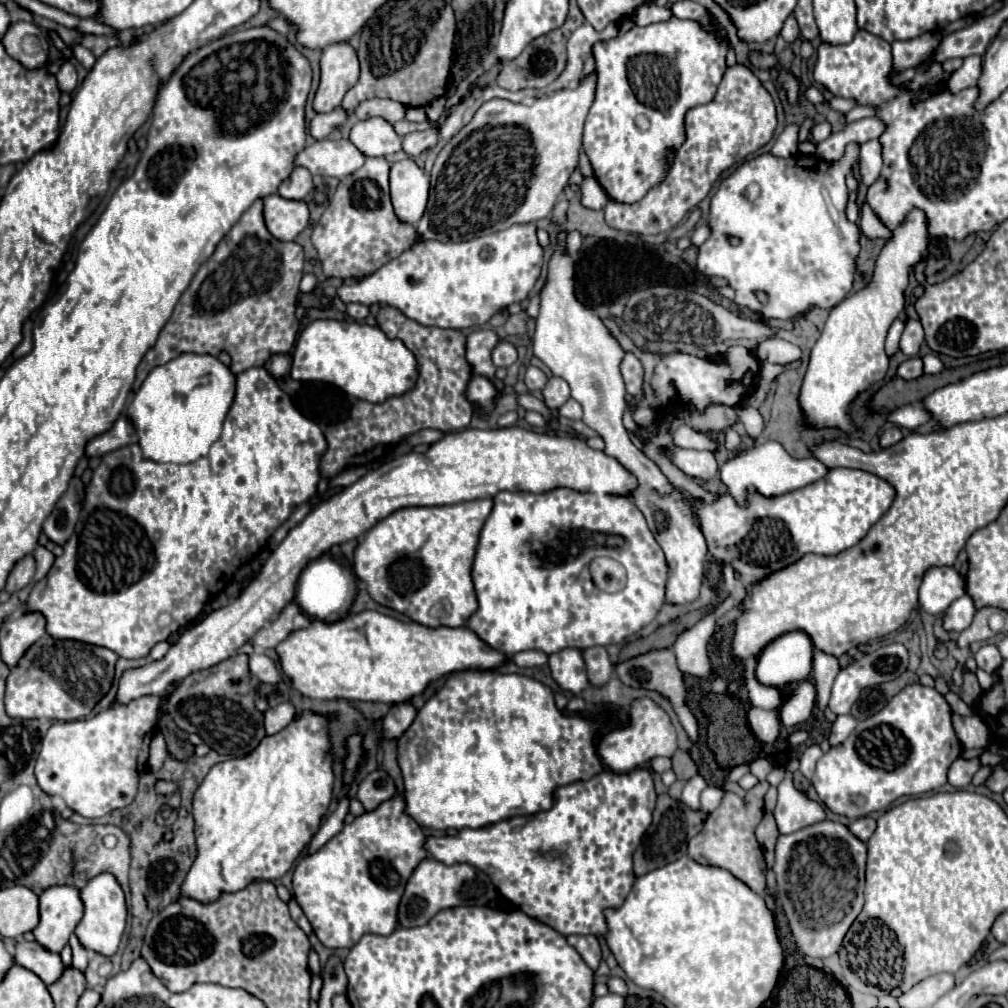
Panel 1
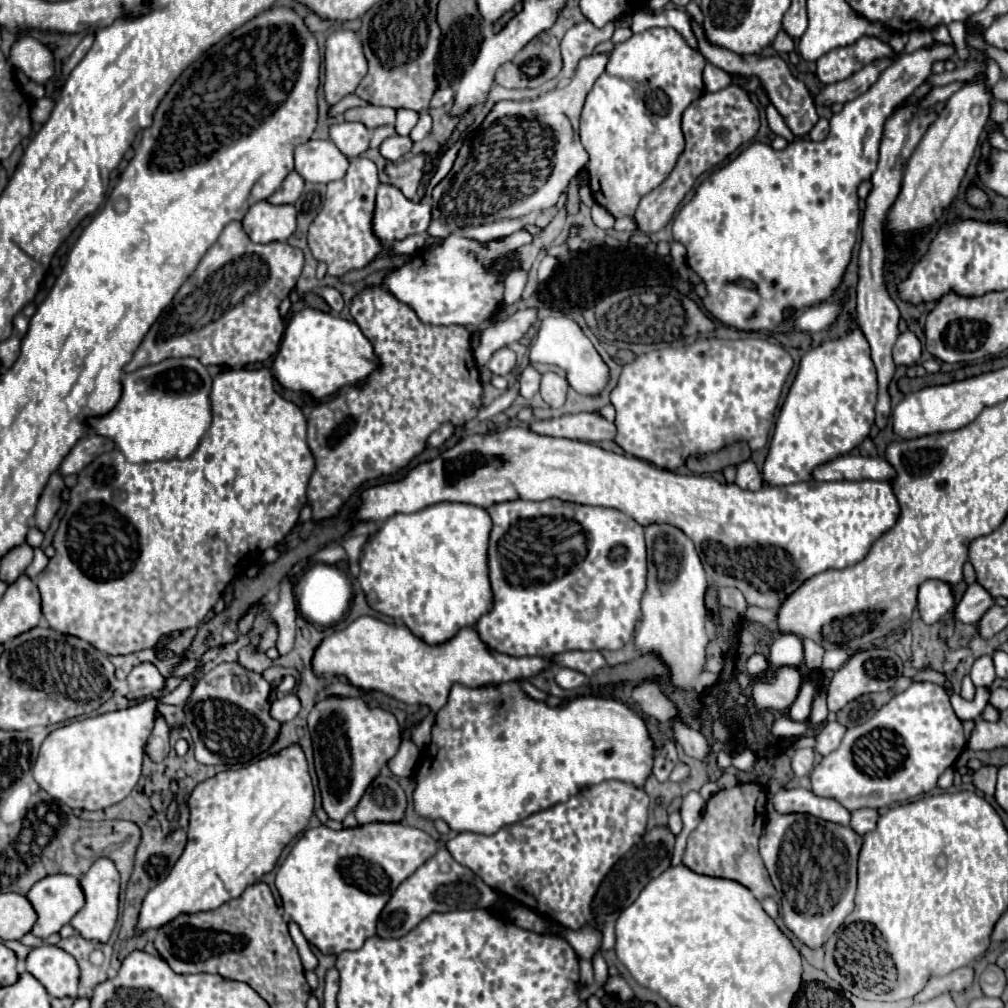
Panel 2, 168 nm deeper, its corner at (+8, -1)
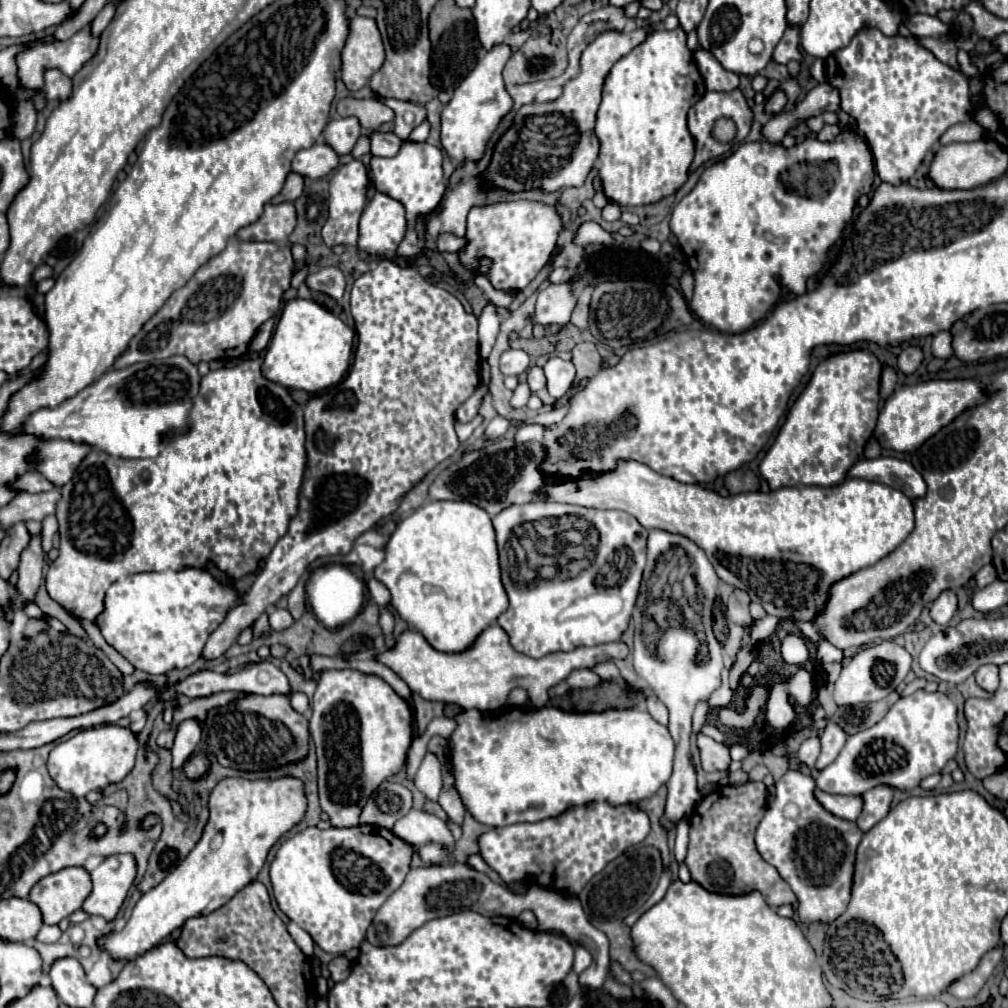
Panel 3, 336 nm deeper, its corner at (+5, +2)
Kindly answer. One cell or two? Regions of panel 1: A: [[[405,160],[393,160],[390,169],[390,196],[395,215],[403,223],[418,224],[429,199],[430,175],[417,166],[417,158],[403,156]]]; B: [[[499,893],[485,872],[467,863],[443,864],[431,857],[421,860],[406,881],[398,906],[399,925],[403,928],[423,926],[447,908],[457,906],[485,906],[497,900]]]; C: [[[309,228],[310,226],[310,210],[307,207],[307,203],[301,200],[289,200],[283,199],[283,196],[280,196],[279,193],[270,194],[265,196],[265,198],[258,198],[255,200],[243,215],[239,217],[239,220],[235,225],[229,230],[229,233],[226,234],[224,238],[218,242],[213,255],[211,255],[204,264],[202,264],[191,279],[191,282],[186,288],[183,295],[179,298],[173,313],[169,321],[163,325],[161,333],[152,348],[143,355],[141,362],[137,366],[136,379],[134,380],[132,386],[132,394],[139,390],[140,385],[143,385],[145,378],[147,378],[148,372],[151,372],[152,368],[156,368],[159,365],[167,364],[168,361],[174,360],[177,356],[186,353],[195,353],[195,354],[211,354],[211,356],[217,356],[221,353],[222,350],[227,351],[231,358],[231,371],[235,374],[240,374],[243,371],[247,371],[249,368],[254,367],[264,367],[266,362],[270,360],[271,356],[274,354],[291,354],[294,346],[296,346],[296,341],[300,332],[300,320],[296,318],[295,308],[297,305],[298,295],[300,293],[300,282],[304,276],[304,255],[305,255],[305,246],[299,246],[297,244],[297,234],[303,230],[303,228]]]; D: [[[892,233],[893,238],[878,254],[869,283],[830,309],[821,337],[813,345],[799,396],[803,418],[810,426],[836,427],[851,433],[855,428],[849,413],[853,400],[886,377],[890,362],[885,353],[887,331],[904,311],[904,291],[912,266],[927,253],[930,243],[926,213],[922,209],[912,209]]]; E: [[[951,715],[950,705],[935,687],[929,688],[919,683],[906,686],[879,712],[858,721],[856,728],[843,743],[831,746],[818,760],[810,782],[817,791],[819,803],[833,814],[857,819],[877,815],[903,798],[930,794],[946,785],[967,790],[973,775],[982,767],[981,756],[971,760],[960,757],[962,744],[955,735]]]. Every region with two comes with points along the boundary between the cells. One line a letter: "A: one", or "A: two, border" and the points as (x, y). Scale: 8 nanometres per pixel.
A: one
B: one
C: two, border (263, 198), (262, 215), (267, 230), (277, 239), (296, 240)
D: one
E: two, border (959, 757), (950, 764), (947, 770), (947, 784)

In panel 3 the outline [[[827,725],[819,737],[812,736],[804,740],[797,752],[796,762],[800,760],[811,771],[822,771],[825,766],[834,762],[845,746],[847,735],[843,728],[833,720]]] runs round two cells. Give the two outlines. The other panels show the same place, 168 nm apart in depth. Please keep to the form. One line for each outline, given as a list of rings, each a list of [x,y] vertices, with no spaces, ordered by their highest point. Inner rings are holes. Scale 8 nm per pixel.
[[[831,720],[827,725],[824,728],[824,732],[819,735],[821,752],[816,759],[814,767],[816,771],[822,771],[825,766],[834,762],[847,740],[846,732],[836,724],[836,721]]]
[[[812,736],[802,744],[800,744],[800,748],[797,752],[796,762],[800,760],[802,764],[806,764],[808,768],[811,768],[811,771],[814,770],[816,759],[821,752],[821,744],[819,742],[819,737]]]

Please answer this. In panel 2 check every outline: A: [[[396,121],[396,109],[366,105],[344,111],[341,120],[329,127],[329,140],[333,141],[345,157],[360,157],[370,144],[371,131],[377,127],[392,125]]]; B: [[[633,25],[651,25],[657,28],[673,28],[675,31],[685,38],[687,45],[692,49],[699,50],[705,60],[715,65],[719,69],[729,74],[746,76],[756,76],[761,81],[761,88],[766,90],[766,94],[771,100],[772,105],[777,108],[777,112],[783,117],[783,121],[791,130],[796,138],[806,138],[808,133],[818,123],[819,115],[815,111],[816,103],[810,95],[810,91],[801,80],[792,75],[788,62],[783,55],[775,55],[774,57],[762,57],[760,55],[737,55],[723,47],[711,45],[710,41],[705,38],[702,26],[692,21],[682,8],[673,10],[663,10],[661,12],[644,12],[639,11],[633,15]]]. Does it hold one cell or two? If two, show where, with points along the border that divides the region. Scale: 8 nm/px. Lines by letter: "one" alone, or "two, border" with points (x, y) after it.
A: two, border (341, 119), (362, 122), (371, 130)
B: two, border (693, 21), (691, 27), (698, 49)

